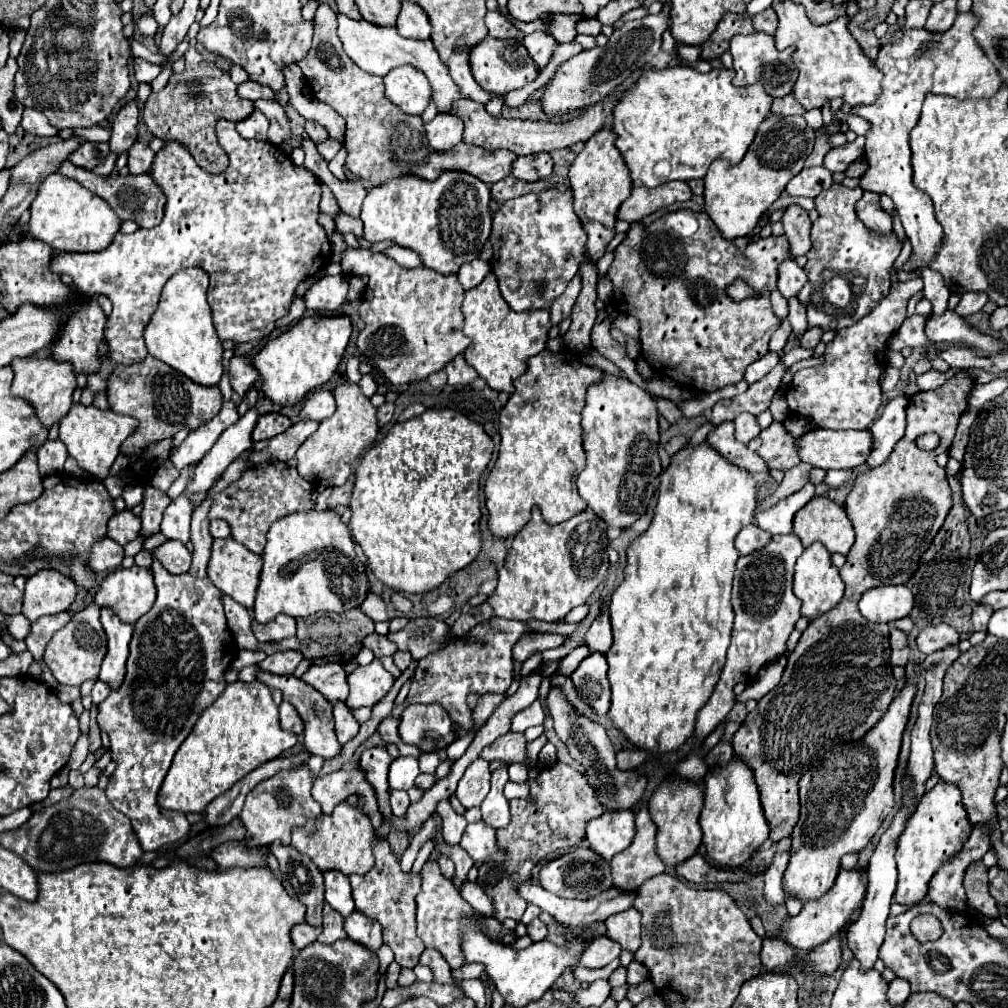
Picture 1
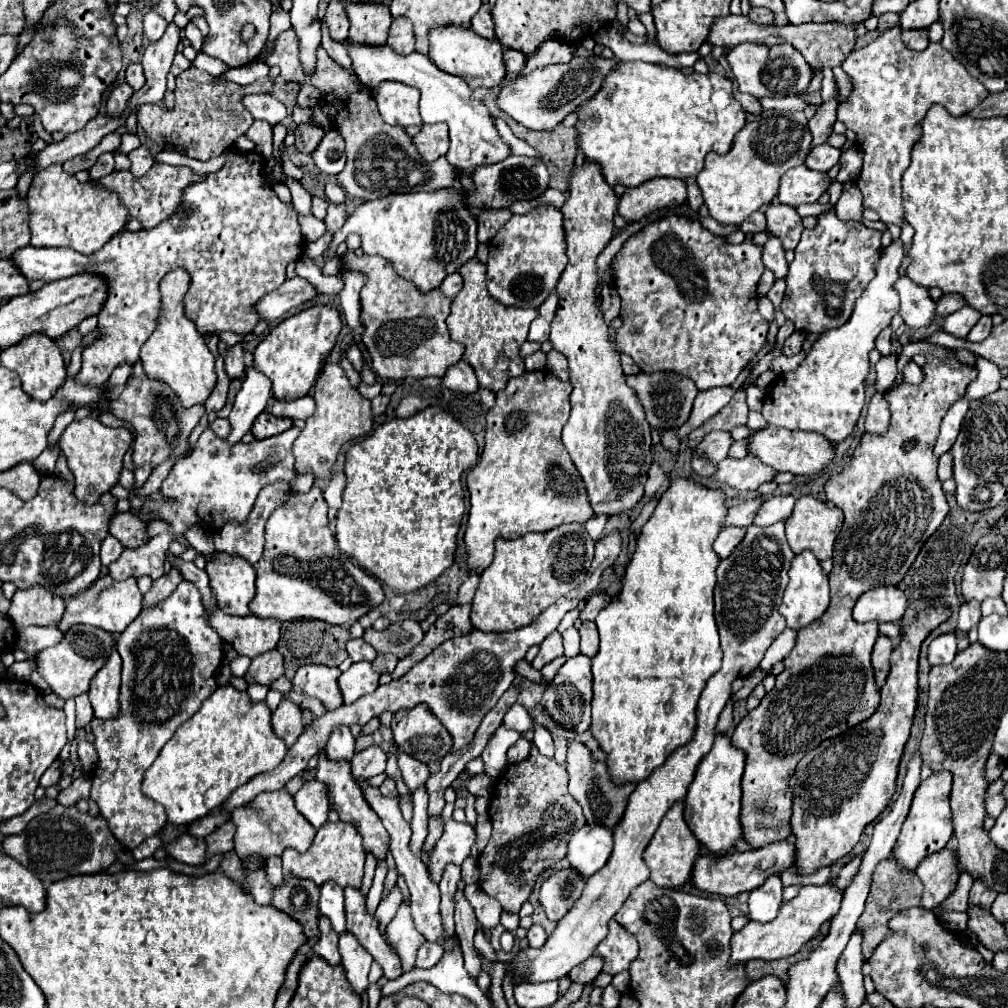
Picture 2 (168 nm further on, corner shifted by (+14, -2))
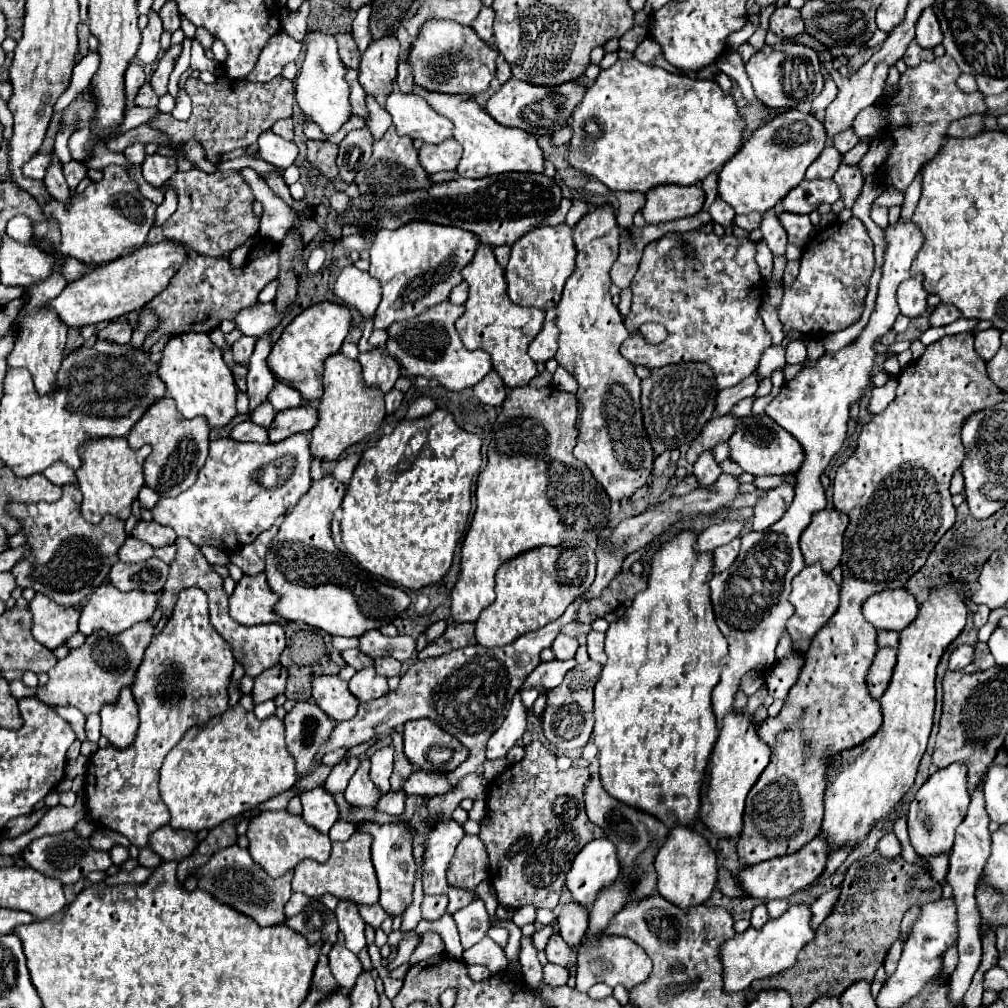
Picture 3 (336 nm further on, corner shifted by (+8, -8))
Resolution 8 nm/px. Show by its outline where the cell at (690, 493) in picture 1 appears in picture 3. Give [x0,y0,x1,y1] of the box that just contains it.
[594,530,728,828]

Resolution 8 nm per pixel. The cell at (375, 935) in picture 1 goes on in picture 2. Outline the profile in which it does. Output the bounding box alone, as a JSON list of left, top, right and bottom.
[340,932,372,996]

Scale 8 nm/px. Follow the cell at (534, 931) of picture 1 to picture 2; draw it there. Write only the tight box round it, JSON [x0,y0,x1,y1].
[528,924,548,948]

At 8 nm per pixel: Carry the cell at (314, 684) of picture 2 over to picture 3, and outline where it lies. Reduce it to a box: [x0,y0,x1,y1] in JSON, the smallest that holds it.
[312,676,358,722]

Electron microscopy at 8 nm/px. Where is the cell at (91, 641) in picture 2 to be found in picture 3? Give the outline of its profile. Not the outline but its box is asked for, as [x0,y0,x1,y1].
[38,620,154,714]

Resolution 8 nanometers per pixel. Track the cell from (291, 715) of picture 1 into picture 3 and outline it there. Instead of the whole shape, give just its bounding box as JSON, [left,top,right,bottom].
[286,702,334,774]

